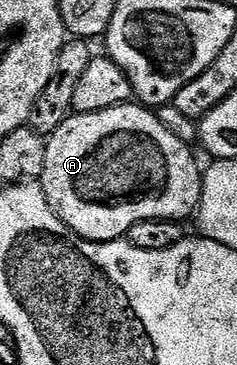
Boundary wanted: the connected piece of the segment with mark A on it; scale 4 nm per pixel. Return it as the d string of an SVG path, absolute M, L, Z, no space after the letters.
M136 102L119 104L106 110L97 112L78 112L66 118L58 130L54 130L51 136L47 137L46 146L46 166L44 172L38 177L39 183L44 189L46 198L50 202L52 209L62 218L62 222L74 234L78 234L84 240L119 240L127 237L128 231L138 222L143 220L175 220L177 222L187 221L187 216L197 211L200 207L200 195L202 194L202 164L196 161L196 156L192 153L193 149L186 142L176 137L166 128L153 109L147 106L141 106Z

